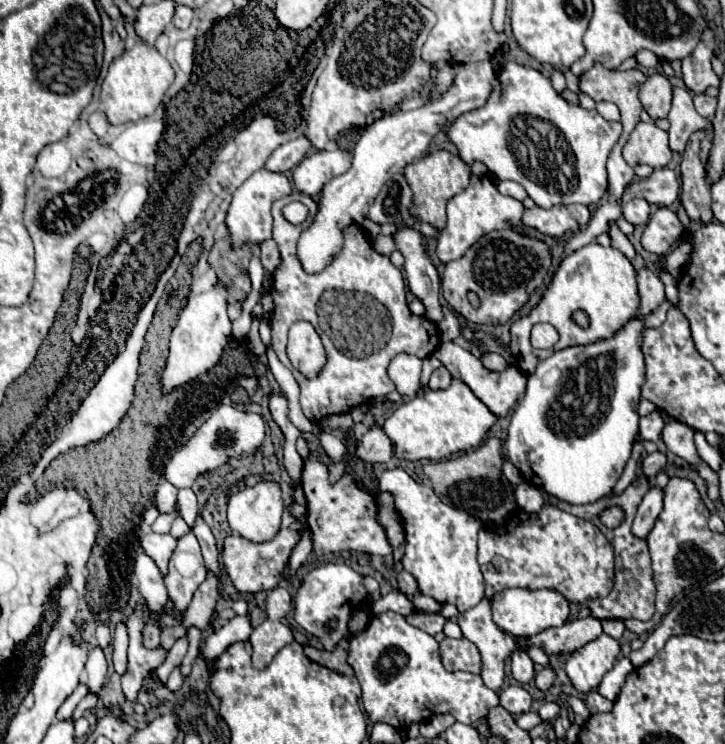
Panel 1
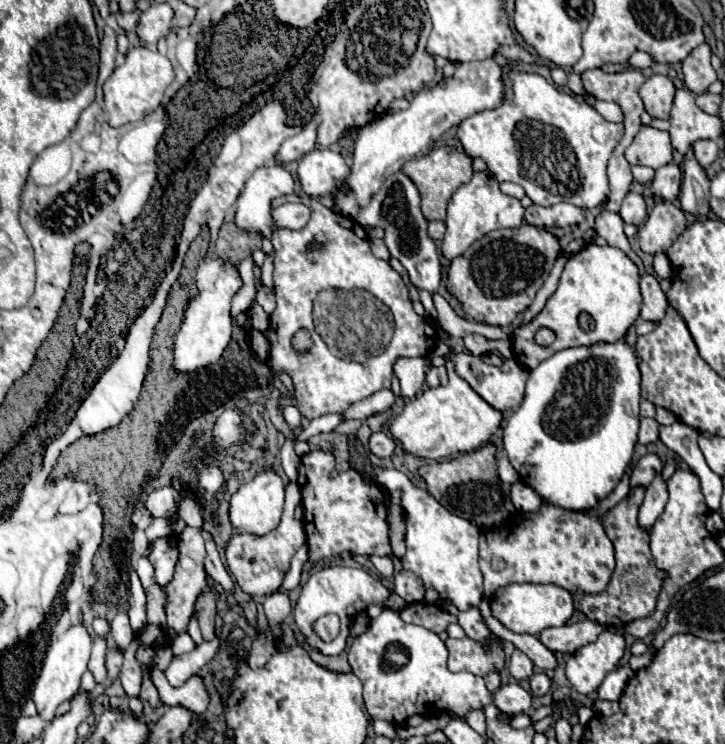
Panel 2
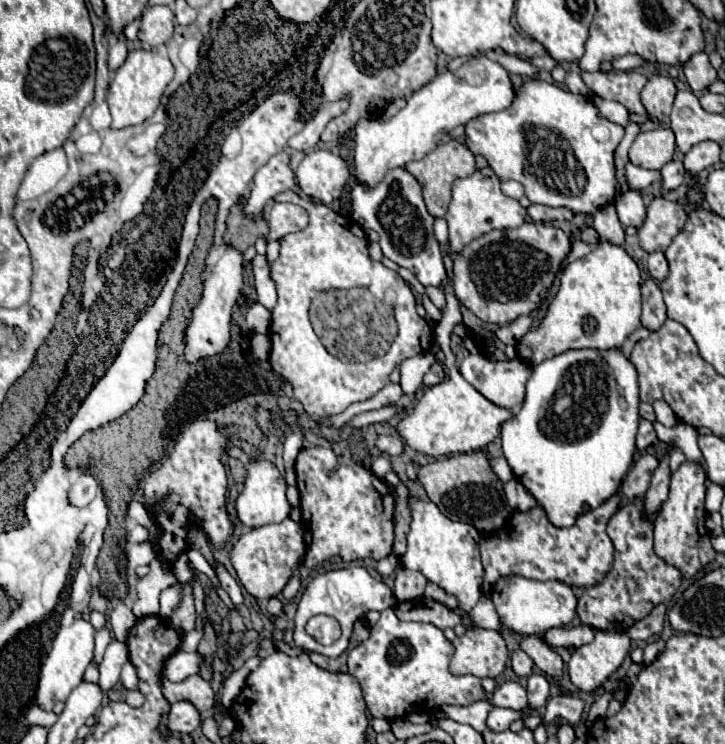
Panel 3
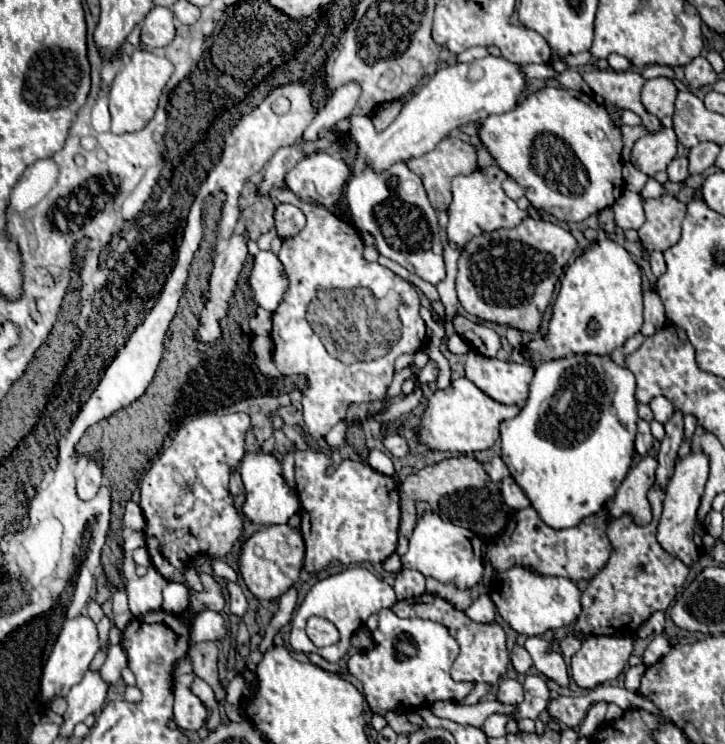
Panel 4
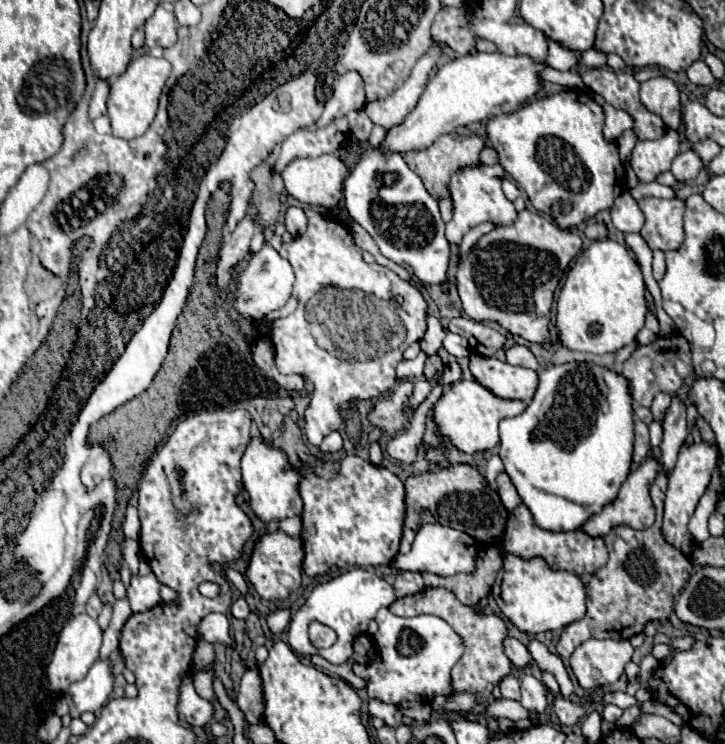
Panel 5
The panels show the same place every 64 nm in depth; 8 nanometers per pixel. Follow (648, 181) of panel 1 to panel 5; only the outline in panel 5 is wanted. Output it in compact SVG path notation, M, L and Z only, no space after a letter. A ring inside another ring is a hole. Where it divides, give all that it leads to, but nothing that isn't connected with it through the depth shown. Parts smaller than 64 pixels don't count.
M688 150L688 152L682 152L682 154L678 154L678 156L674 158L670 172L674 174L674 178L676 178L678 182L688 182L688 180L696 178L702 168L704 168L702 160L700 160L692 150Z

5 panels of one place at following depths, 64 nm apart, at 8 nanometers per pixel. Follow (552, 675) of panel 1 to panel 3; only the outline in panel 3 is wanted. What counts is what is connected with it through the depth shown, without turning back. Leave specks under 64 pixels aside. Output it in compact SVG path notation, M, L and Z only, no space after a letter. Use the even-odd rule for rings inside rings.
M532 674L528 678L528 708L540 708L550 696L550 684L544 674Z

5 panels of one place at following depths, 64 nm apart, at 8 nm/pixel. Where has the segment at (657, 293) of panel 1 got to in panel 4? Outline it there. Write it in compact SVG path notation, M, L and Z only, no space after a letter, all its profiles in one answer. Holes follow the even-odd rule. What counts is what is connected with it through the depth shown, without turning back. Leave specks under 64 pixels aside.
M650 288L644 292L644 326L640 332L644 332L644 336L652 336L664 324L666 324L664 304L662 304L660 296L656 294L656 290Z

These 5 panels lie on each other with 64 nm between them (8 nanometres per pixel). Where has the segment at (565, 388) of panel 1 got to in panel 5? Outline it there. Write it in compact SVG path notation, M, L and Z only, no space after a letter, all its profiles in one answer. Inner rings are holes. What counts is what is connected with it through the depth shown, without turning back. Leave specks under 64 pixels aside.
M566 362L566 364L554 364L554 366L540 370L534 398L526 406L526 410L520 416L504 418L500 422L500 458L504 462L506 474L510 476L512 484L516 484L516 490L518 490L520 498L524 500L524 504L534 514L536 524L540 524L540 528L552 530L552 532L568 532L572 528L580 528L590 516L602 512L602 508L616 498L616 492L620 490L622 482L626 480L626 476L630 472L632 450L634 450L634 412L632 412L630 382L622 374L618 374L610 368L604 368L600 364L594 364L594 362Z

